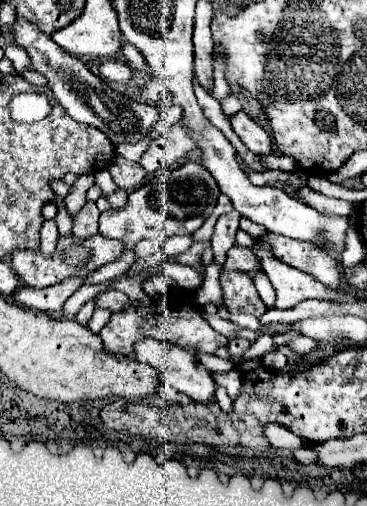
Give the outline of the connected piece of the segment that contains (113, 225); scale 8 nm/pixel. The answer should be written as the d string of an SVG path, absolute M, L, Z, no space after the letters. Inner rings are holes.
M188 160L184 166L154 176L150 182L140 186L128 196L128 206L122 210L108 210L99 217L98 231L108 238L116 238L124 242L128 268L132 266L132 250L138 240L154 240L162 242L168 236L178 234L178 226L202 226L204 220L212 214L216 206L216 198L220 196L220 188L214 176L198 162ZM172 196L172 198L164 198Z

